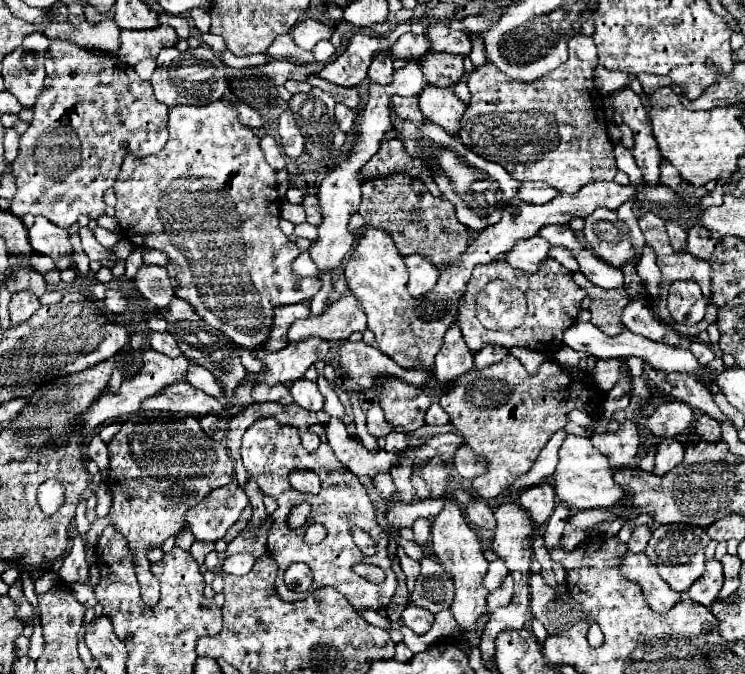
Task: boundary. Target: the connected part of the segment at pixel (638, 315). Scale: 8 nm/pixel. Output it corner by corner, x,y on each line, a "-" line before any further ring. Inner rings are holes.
630,300
623,310
621,320
626,329
644,338
652,338
656,342
668,342
672,346
680,346
684,349
688,349
691,344
690,338
680,336
662,320
658,320
652,314
650,304
646,300

